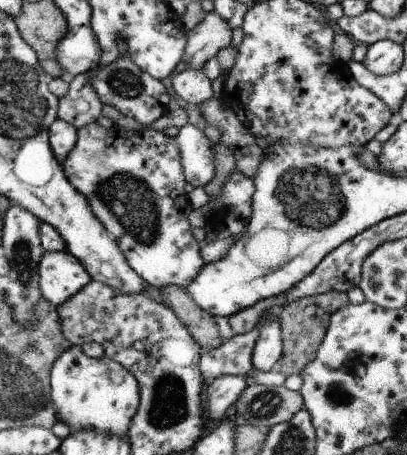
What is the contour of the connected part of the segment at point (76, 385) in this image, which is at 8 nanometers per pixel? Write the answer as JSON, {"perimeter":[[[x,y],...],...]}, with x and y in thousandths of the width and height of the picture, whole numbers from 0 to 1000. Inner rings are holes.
{"perimeter":[[[174,760],[138,789],[125,813],[125,870],[140,923],[162,930],[172,952],[206,943],[312,960],[344,890],[344,851],[332,824],[260,780],[216,785],[199,760]]]}

